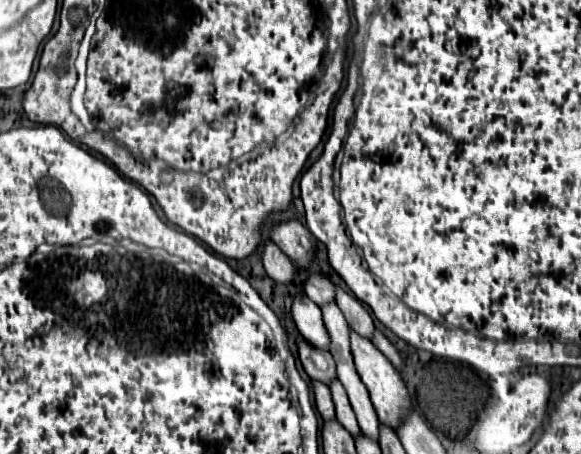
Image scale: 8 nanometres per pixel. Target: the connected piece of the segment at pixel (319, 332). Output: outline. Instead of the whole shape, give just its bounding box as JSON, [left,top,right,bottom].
[293,294,327,350]

